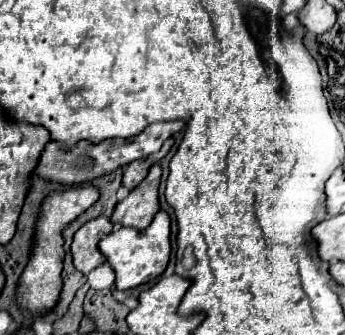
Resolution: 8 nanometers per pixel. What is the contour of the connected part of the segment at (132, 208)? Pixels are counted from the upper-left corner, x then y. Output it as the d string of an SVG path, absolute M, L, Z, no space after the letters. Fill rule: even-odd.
M155 163L149 169L149 175L121 201L117 203L111 221L121 227L145 229L153 221L159 211L159 181L161 181L161 165Z

